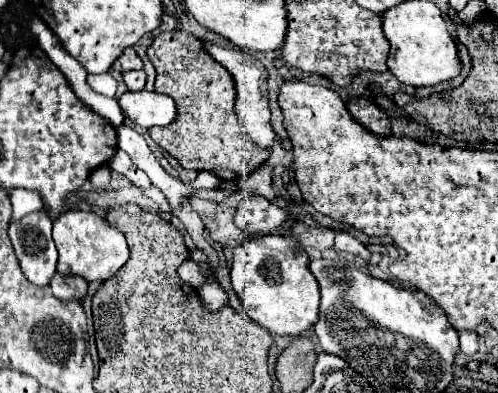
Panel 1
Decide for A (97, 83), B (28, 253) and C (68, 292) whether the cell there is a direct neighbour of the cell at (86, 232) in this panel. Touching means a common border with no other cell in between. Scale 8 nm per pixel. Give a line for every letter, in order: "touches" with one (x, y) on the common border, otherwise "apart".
A: apart
B: touches (55, 246)
C: touches (73, 275)

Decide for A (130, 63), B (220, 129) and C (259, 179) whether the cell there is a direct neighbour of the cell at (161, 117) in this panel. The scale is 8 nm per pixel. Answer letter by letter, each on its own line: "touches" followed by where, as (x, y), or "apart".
A: apart
B: touches (175, 109)
C: apart

